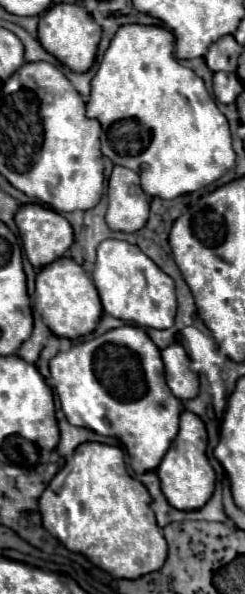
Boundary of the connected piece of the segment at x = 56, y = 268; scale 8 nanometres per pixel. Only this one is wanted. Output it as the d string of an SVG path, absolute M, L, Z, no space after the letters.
M71 257L55 259L53 263L49 263L49 267L37 273L35 309L41 313L43 323L57 337L67 337L67 339L77 339L81 335L91 333L101 317L101 301L93 285L93 279Z

